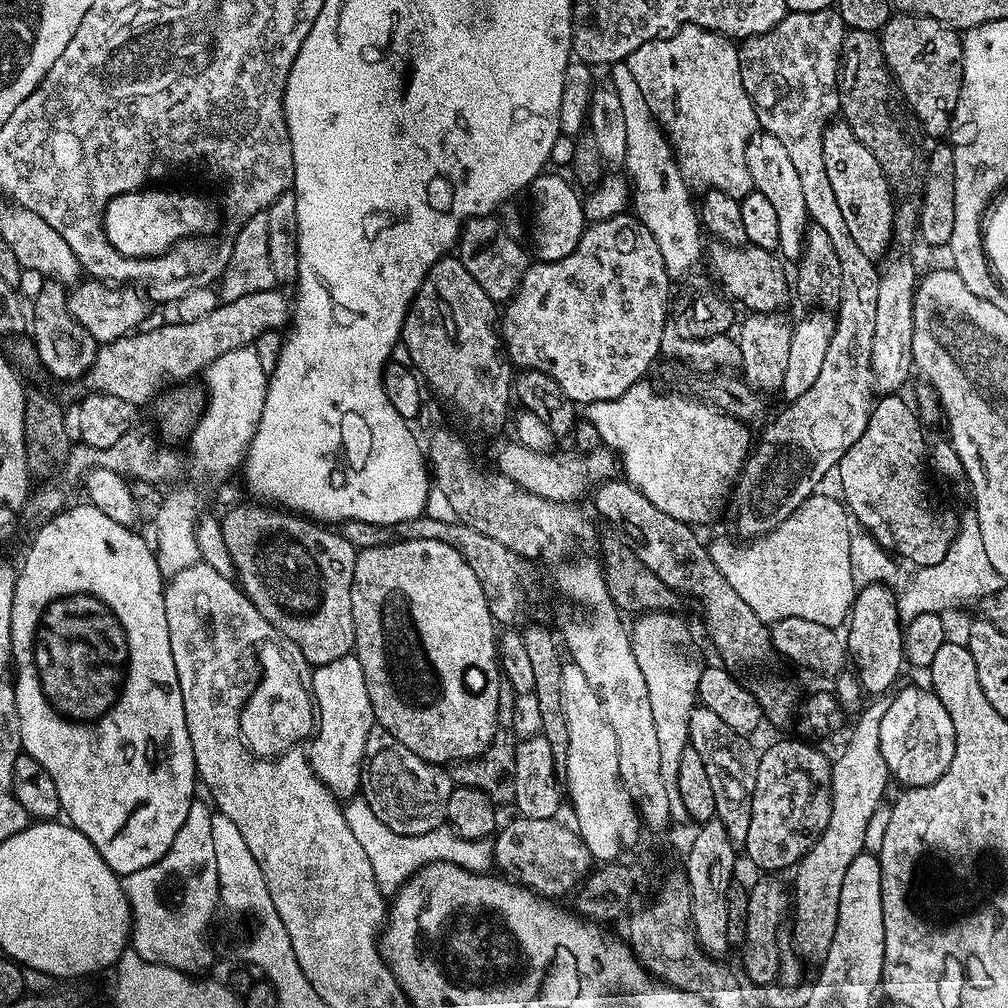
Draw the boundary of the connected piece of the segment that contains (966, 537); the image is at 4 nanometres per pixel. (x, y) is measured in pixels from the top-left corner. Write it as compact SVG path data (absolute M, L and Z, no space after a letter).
M975 507L968 509L958 516L958 527L956 537L946 550L946 558L934 566L916 568L913 571L912 581L904 588L904 593L899 593L896 609L900 612L901 625L907 626L911 620L918 618L918 614L930 614L938 612L947 613L947 608L955 604L968 604L979 602L983 596L989 596L1000 592L1006 587L1006 582L986 554L986 545L982 543L982 529L978 526L978 514Z

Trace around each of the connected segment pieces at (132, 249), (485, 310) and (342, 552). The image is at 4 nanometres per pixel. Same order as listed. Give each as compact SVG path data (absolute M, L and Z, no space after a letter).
M145 186L138 192L127 192L115 196L104 210L104 237L118 254L135 260L146 260L153 256L162 256L172 251L181 240L203 237L203 232L212 232L216 228L216 216L212 208L200 196L192 192L167 192L164 186Z
M452 254L443 256L426 274L422 286L404 319L400 331L402 348L408 351L407 359L411 367L448 404L453 404L468 420L473 420L480 428L488 432L496 432L504 424L508 416L508 399L514 396L514 365L504 350L504 342L498 331L497 305L470 278L470 270L462 266L462 262Z
M256 502L251 503L230 509L224 520L219 521L240 591L250 598L258 614L262 614L262 618L266 618L266 622L270 622L278 634L290 638L290 642L302 650L309 665L319 666L334 662L334 658L349 655L356 643L352 617L352 583L357 548L346 542L346 538L331 527L321 526L284 510L273 510Z

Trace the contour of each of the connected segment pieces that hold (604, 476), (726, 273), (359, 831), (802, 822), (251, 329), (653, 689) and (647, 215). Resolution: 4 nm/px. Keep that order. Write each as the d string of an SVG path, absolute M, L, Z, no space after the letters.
M509 438L505 444L500 444L496 448L494 468L497 473L512 480L519 488L524 488L530 494L538 494L544 499L563 504L579 501L578 498L584 491L587 493L593 486L605 480L615 480L622 472L620 458L615 454L592 454L587 458L580 454L556 455L530 450L530 446L522 446L519 440Z
M713 239L712 245L706 248L706 264L712 267L711 273L719 280L723 291L737 305L745 304L749 313L753 312L775 312L779 313L780 308L788 300L788 292L790 296L790 276L784 273L786 267L785 261L781 259L776 252L767 252L761 248L751 246L741 246L739 244L726 244L723 240Z
M360 794L351 797L343 805L343 809L346 826L350 826L354 838L358 838L362 850L366 850L366 858L370 858L370 866L374 870L374 878L378 882L381 893L395 894L419 868L424 868L427 864L434 862L457 864L471 872L487 873L493 867L493 841L491 839L467 840L457 836L455 831L448 826L435 828L426 834L403 836L384 825L374 814L374 810L370 810L370 806Z
M780 740L777 744L769 746L765 752L759 753L760 761L758 762L758 778L754 782L754 794L752 795L752 809L750 810L750 830L746 830L746 838L742 845L743 851L748 851L748 856L757 864L758 867L764 868L765 873L779 873L779 868L791 869L799 864L800 859L818 842L822 830L826 830L826 822L830 822L830 806L832 805L832 760L824 752L819 752L816 748L811 748L808 744L803 744L800 740Z
M273 287L234 302L220 302L198 322L171 322L149 332L137 330L105 344L96 353L86 384L92 392L122 398L122 402L133 406L151 405L161 392L191 381L188 380L191 376L199 377L218 358L231 357L247 344L248 347L255 345L262 334L280 332L290 320L290 300L278 291Z
M671 611L645 612L635 617L636 625L631 625L632 649L638 658L638 667L646 678L646 690L650 690L650 710L654 713L654 731L658 734L659 760L662 762L662 782L666 782L666 794L670 798L670 814L678 825L689 823L686 806L682 806L682 798L678 798L678 762L682 762L682 750L689 748L690 714L697 707L698 682L702 671L701 665L691 664L684 656L676 656L676 643L680 640L684 628L680 620Z
M627 63L611 65L610 72L610 84L622 101L626 121L626 158L623 167L628 168L626 176L630 181L631 211L646 226L646 230L654 234L654 242L658 242L658 250L662 250L662 262L666 262L669 277L683 278L702 260L702 225L697 205L694 202L692 205L693 193L676 164L676 154L664 135L662 125L650 110L642 90L638 90L638 82L634 82L634 74L630 74Z

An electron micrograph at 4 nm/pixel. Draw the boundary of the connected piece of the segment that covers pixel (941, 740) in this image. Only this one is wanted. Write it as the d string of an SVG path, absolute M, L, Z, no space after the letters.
M906 688L887 705L880 725L880 739L889 773L907 787L928 786L937 781L954 756L954 726L945 706L935 691L928 688Z

